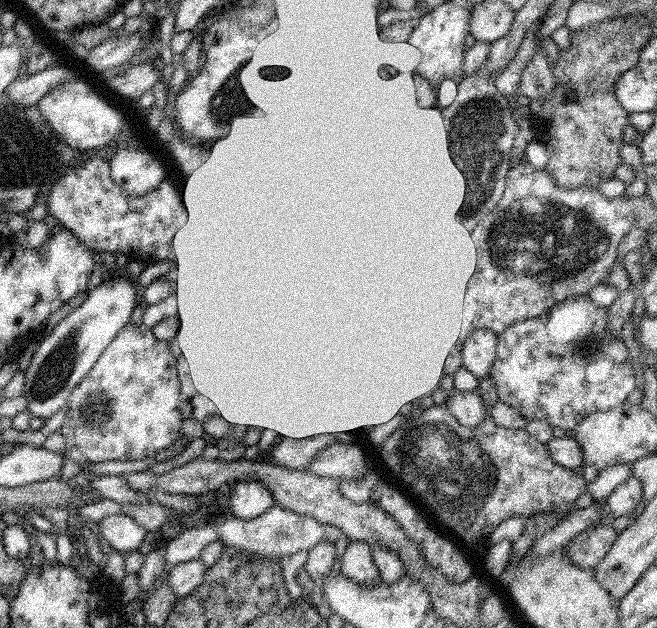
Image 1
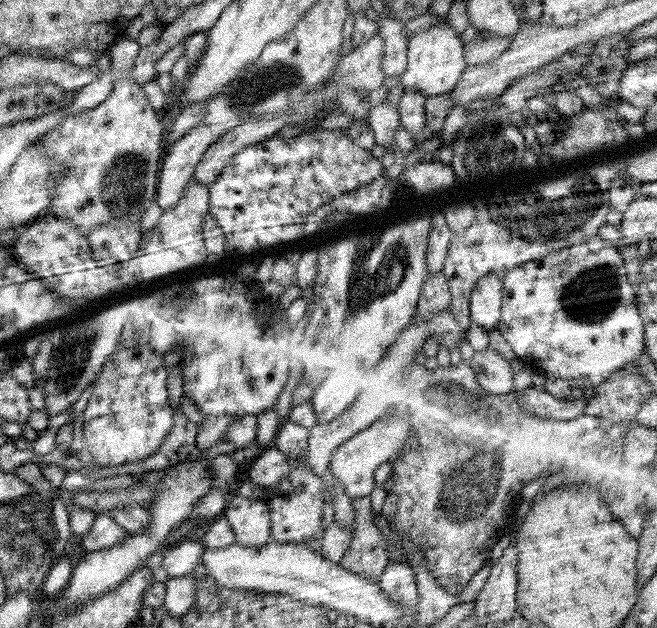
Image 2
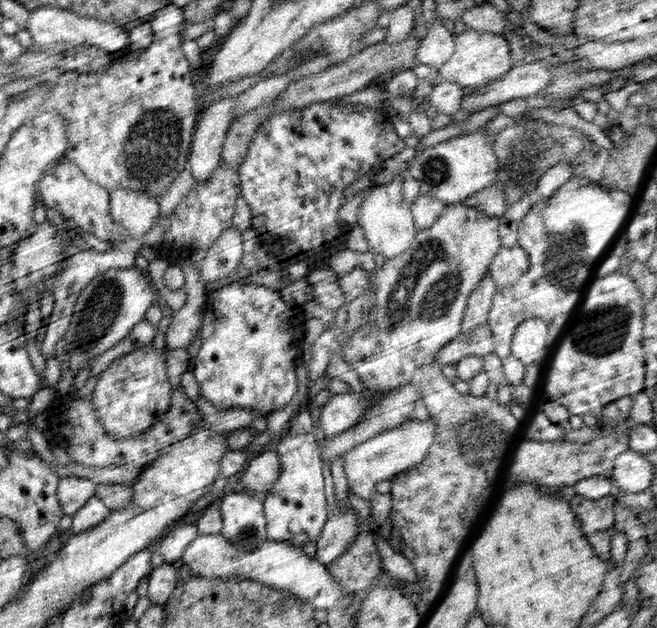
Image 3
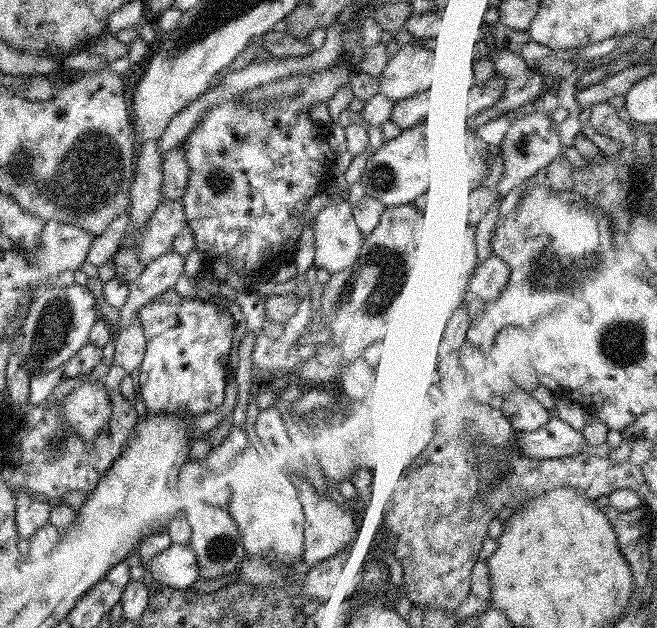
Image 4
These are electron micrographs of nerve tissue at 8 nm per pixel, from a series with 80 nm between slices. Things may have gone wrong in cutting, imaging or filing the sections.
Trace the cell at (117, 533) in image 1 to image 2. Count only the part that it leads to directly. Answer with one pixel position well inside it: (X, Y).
(106, 533)

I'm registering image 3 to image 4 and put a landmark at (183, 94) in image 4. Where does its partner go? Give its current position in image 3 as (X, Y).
(246, 78)

